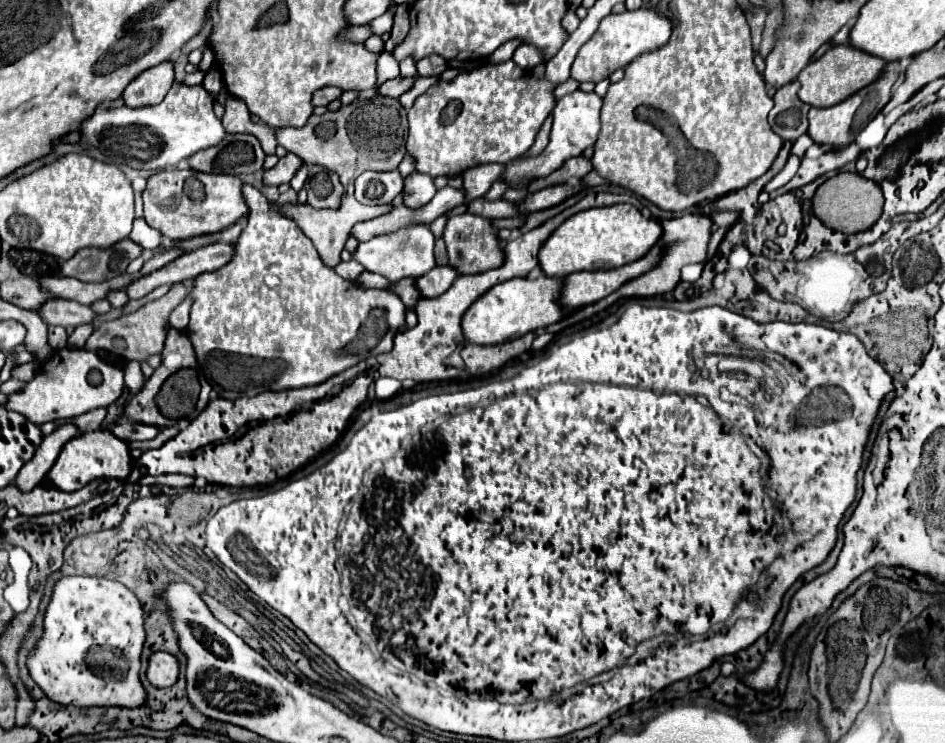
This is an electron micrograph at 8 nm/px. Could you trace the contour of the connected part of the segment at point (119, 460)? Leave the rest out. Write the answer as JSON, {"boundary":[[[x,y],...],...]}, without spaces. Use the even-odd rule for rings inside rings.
{"boundary":[[[98,429],[98,431],[82,433],[82,435],[74,437],[74,439],[70,439],[62,447],[62,453],[58,455],[54,467],[48,473],[48,481],[52,485],[58,485],[58,489],[74,491],[74,489],[82,489],[92,479],[106,479],[106,477],[124,479],[124,477],[130,475],[132,463],[134,461],[132,461],[128,443],[122,441],[122,439],[118,439],[108,429]]]}

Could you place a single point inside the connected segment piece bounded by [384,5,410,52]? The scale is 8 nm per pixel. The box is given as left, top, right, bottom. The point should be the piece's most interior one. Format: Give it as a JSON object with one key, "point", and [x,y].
{"point":[401,26]}

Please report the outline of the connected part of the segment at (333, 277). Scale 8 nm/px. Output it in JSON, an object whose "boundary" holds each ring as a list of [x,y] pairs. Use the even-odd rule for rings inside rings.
{"boundary":[[[242,185],[242,195],[250,207],[250,217],[248,223],[242,231],[242,235],[238,237],[238,241],[234,243],[234,255],[232,259],[212,271],[212,273],[202,273],[194,279],[194,287],[190,289],[190,299],[192,299],[192,307],[190,307],[190,323],[186,327],[186,335],[192,341],[194,353],[196,353],[196,361],[200,365],[200,369],[204,373],[208,373],[208,383],[212,385],[212,391],[216,397],[226,397],[226,399],[238,399],[238,397],[254,397],[260,395],[264,391],[284,391],[284,389],[298,389],[298,387],[308,387],[308,385],[320,385],[324,381],[328,381],[330,377],[358,365],[360,361],[366,361],[368,357],[376,357],[380,353],[390,353],[392,345],[394,345],[394,337],[400,329],[400,325],[404,325],[404,317],[406,317],[406,307],[402,305],[398,295],[392,295],[388,291],[382,289],[360,289],[356,283],[342,279],[332,267],[328,267],[318,251],[314,249],[312,241],[308,237],[304,237],[302,229],[282,217],[278,213],[278,209],[274,205],[270,205],[270,201],[252,185]]]}

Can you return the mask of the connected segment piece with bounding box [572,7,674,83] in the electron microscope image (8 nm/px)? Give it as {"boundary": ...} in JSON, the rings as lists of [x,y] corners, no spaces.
{"boundary":[[[640,7],[636,11],[624,11],[620,15],[610,13],[608,17],[602,19],[592,39],[586,45],[582,45],[582,49],[578,51],[578,57],[572,65],[572,79],[576,79],[578,83],[582,81],[598,83],[606,79],[612,71],[626,67],[636,57],[664,47],[672,37],[672,25],[674,23],[670,21],[670,17],[662,15],[656,7],[650,7],[650,9]]]}

